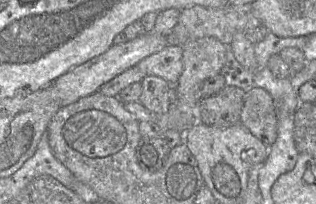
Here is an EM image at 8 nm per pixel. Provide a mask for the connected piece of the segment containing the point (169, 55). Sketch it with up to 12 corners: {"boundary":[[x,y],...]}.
{"boundary":[[170,44],[135,66],[145,76],[175,85],[183,46]]}

